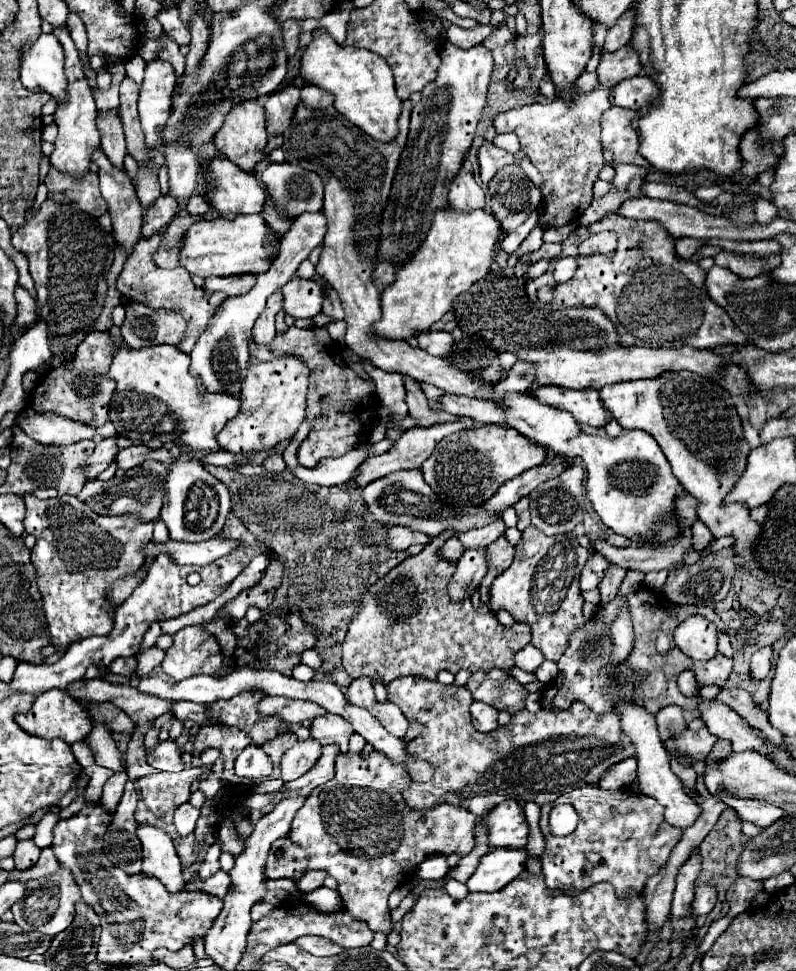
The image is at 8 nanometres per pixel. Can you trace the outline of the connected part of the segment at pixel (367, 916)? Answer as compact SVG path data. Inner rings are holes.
M372 750L368 756L362 754L340 754L336 758L336 772L328 784L316 788L296 812L290 828L292 842L300 844L310 860L309 870L326 870L338 882L338 890L344 908L358 920L368 922L372 932L390 932L390 908L388 894L408 882L406 870L416 870L424 856L430 854L460 854L466 856L474 848L474 826L476 816L466 808L452 808L450 804L440 804L430 810L412 810L406 806L400 788L408 788L410 776L402 764L394 764L382 752Z

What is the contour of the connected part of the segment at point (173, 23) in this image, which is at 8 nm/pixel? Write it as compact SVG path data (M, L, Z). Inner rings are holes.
M168 8L168 12L160 12L156 18L164 26L166 34L170 34L178 44L190 44L190 30L180 20L178 8Z

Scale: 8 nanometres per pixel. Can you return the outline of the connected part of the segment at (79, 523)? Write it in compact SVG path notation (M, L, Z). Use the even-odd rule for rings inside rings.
M30 494L24 496L24 502L24 528L36 538L32 564L36 568L36 586L44 602L50 644L66 652L76 640L106 636L114 628L116 612L106 600L108 588L112 588L114 580L136 572L144 564L144 544L152 540L154 522L128 514L100 516L76 496L38 500ZM94 562L106 562L106 568L94 568Z

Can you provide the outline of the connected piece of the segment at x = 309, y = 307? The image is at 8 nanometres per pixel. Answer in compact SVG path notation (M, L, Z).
M292 278L284 288L284 310L294 320L296 318L312 318L320 312L324 300L324 284L310 278Z

